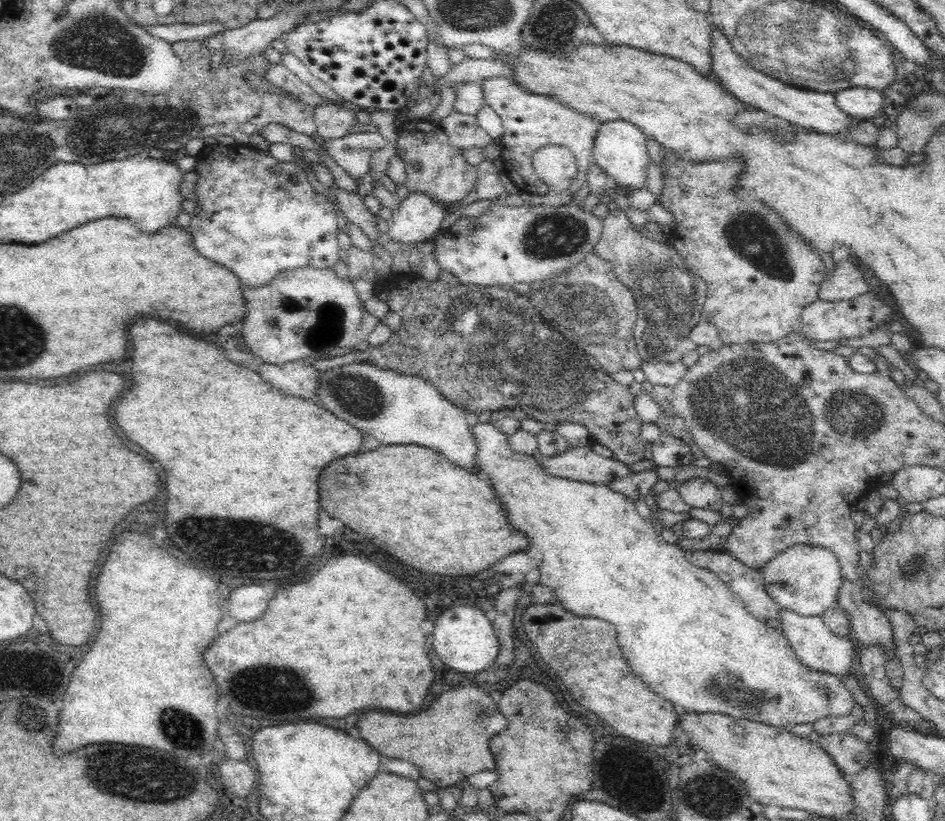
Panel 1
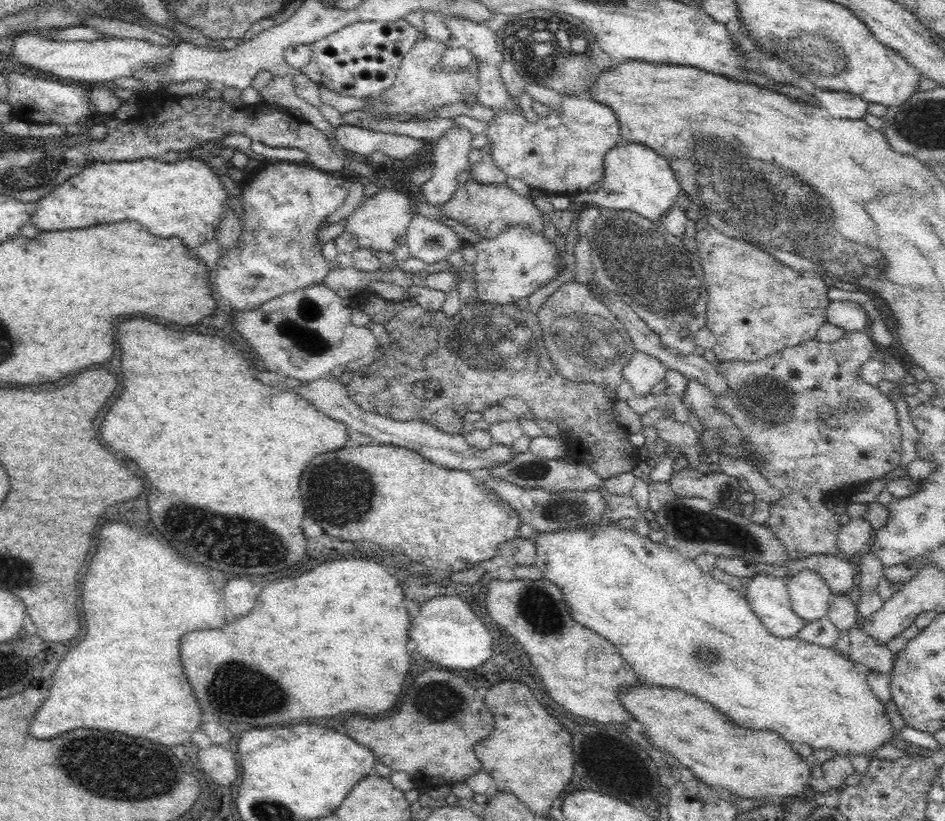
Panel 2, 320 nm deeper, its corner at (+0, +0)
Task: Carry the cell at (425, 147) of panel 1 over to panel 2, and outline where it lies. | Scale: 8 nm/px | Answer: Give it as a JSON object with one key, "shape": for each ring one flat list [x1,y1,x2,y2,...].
{"shape":[[471,178,468,182,458,185,454,198,441,209,448,219,466,229,476,231,481,240,494,238,512,226,526,226,532,233,545,232,546,212,540,211,531,198,520,195,506,183,481,184]]}

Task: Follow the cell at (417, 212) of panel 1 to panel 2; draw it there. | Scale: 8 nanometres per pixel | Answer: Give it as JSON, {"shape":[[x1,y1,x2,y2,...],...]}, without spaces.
{"shape":[[388,187,371,198,363,198,355,212,346,218,344,232,352,234,360,247,393,253,401,244,407,242,407,229,414,212,414,206,407,191,403,188]]}

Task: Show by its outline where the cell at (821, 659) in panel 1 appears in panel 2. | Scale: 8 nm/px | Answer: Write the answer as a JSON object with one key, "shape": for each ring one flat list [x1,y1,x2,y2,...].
{"shape":[[756,574,742,578,744,598,770,634,794,637,807,622,792,611,786,578]]}

